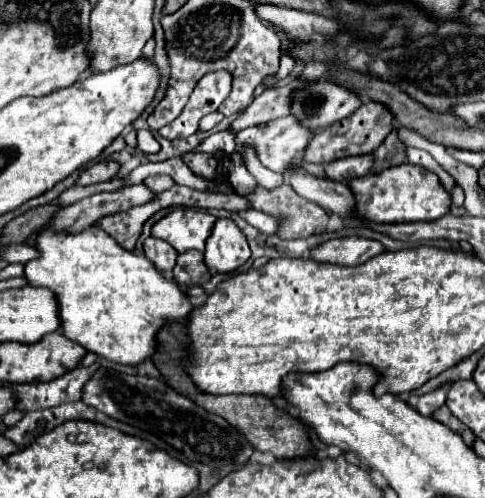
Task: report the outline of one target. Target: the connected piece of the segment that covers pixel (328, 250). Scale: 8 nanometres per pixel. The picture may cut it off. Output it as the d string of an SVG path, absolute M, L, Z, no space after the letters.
M340 237L340 239L324 241L322 245L310 249L310 259L318 263L354 267L354 265L362 265L364 261L376 257L382 251L384 251L384 245L374 239Z

